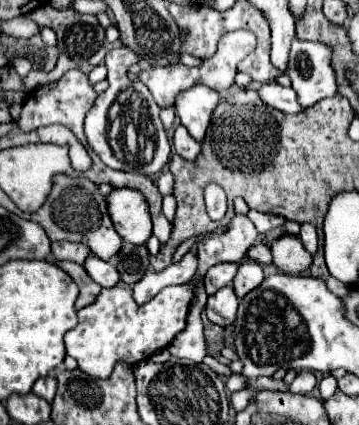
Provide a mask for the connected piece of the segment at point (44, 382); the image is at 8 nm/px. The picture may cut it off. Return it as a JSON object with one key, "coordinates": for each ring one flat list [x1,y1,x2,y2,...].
{"coordinates":[[50,373,48,377,40,377,34,387,32,387,32,393,36,393,38,397,46,399,48,403,52,403,54,395,56,395,56,375]]}

